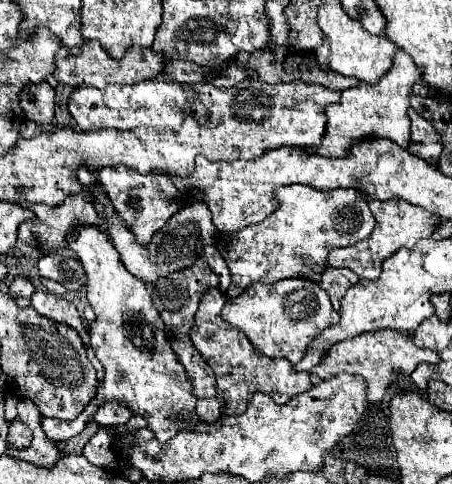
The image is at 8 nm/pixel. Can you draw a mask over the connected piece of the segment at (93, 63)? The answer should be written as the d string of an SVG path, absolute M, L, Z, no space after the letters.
M84 41L82 47L78 49L68 49L64 53L56 55L56 71L54 77L70 87L82 87L82 85L92 85L96 89L104 89L106 85L114 83L114 85L134 85L146 79L156 77L158 73L162 73L164 69L164 57L156 55L152 49L144 49L144 47L134 47L134 57L128 55L120 61L110 59L110 55L100 47L100 43L96 41Z

